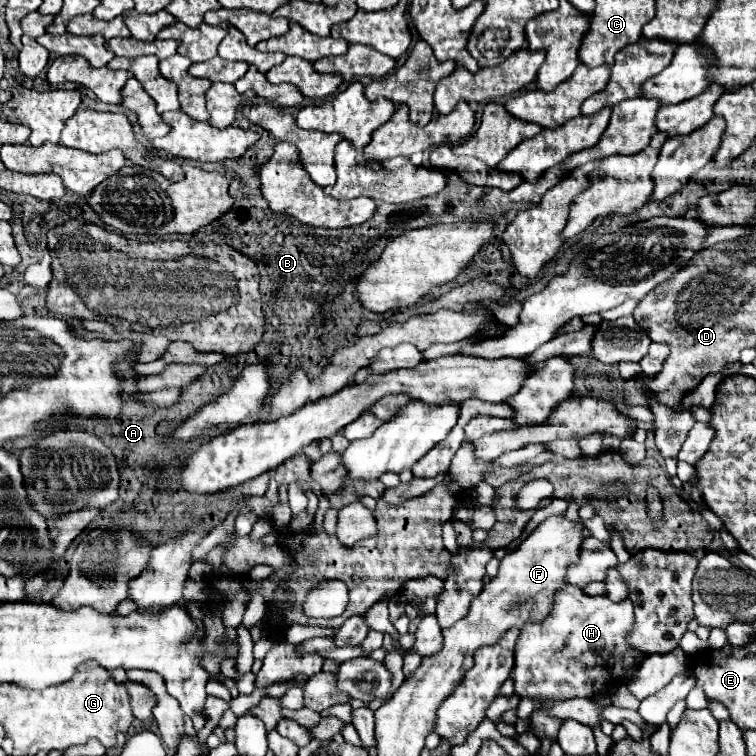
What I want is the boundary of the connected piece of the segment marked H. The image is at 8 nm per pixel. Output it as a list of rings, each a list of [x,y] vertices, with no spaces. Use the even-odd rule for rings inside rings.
[[[571,584],[557,592],[553,612],[549,612],[541,624],[525,624],[525,628],[521,628],[511,678],[515,680],[515,692],[521,698],[531,696],[545,700],[543,708],[531,716],[533,734],[537,738],[549,738],[555,742],[561,728],[561,720],[547,714],[549,706],[569,698],[593,698],[603,692],[605,674],[611,678],[609,682],[615,682],[623,672],[639,666],[645,654],[629,648],[625,642],[631,628],[633,604],[629,598],[611,602],[607,596],[587,596],[581,588]]]

